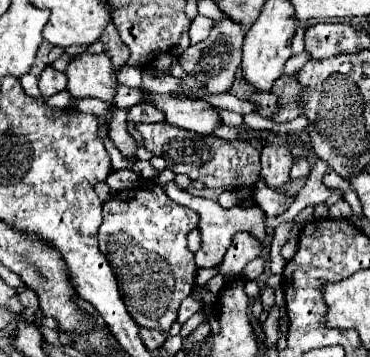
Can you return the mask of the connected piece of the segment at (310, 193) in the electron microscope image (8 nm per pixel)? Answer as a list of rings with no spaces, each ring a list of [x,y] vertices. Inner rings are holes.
[[[319,160],[319,162],[315,164],[315,168],[311,170],[309,178],[307,178],[307,184],[299,190],[297,200],[295,200],[295,202],[289,206],[289,210],[283,212],[281,216],[277,216],[277,218],[269,216],[269,218],[267,218],[267,226],[277,228],[279,224],[293,222],[295,216],[297,216],[305,206],[309,206],[309,204],[323,204],[323,202],[331,196],[331,188],[327,188],[327,186],[321,182],[325,170],[327,170],[327,164],[325,164],[323,160]]]

